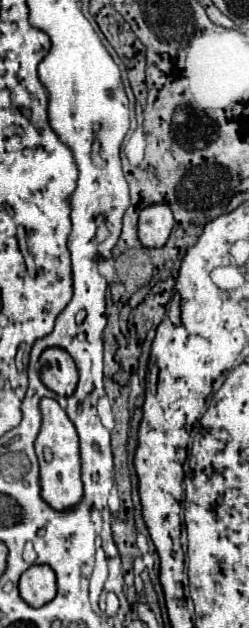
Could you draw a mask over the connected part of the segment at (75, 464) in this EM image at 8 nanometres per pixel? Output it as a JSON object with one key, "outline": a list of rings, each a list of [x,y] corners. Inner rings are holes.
{"outline":[[[42,398],[42,428],[36,438],[36,454],[40,462],[40,496],[42,500],[56,512],[76,508],[84,498],[84,484],[80,478],[80,450],[78,450],[78,434],[66,412],[60,408],[56,400]],[[44,450],[52,452],[52,460],[44,460]]]}

